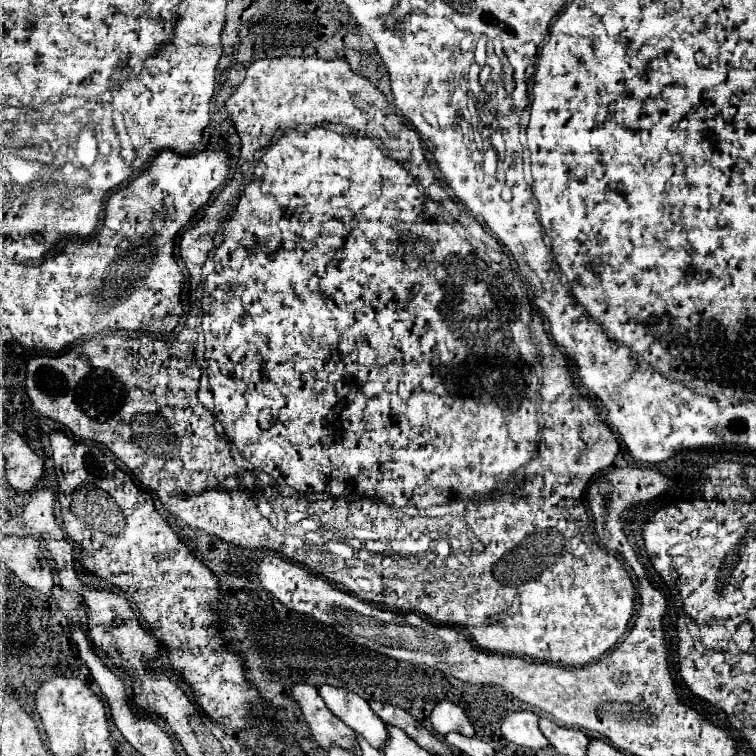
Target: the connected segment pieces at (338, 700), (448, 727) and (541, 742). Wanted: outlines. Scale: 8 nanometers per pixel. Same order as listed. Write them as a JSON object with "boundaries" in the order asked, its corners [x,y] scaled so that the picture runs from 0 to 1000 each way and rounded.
{"boundaries":[[[[425,907],[422,921],[446,950],[451,950],[467,968],[480,974],[493,989],[504,992],[507,984],[512,984],[512,960],[507,952],[501,952],[501,947],[496,947],[496,942],[491,942],[485,926],[467,915],[459,915],[456,910],[440,907]]],[[[581,929],[570,942],[570,958],[573,966],[583,974],[591,974],[594,968],[607,968],[612,974],[628,971],[628,963],[618,952],[615,942],[599,929]]],[[[679,942],[668,950],[665,960],[665,974],[679,981],[687,984],[692,989],[724,989],[726,979],[718,974],[718,968],[713,966],[713,947],[705,942]]]]}

